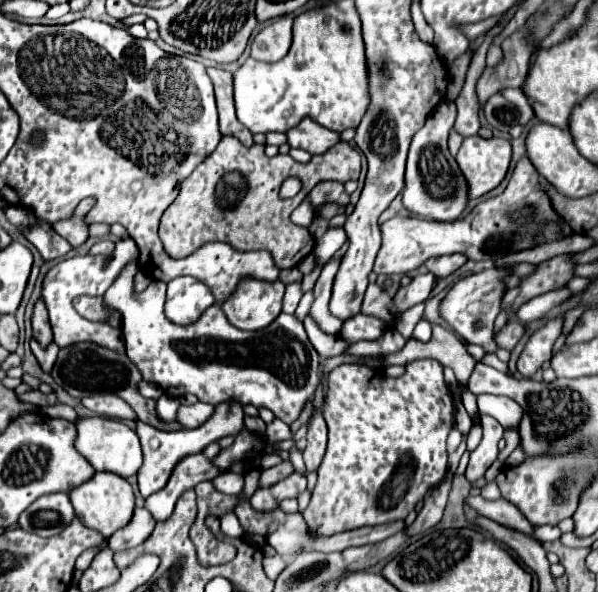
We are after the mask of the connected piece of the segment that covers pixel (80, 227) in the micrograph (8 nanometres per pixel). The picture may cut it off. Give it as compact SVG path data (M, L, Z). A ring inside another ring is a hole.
M77 205L75 211L73 211L73 217L53 223L53 229L63 239L67 239L73 249L83 245L87 241L87 237L89 237L89 229L87 229L87 223L85 223L85 213L89 213L89 211L83 209L81 205Z

